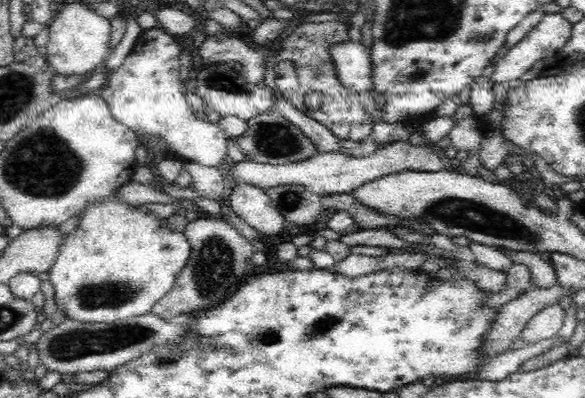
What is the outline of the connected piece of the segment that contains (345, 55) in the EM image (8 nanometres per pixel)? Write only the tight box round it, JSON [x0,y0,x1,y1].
[329,41,371,92]

